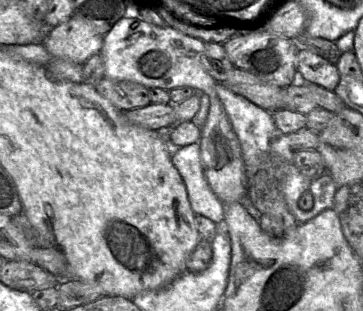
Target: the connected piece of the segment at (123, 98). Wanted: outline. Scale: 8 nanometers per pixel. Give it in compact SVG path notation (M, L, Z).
M104 77L94 87L120 111L129 111L152 103L148 89L136 82Z

